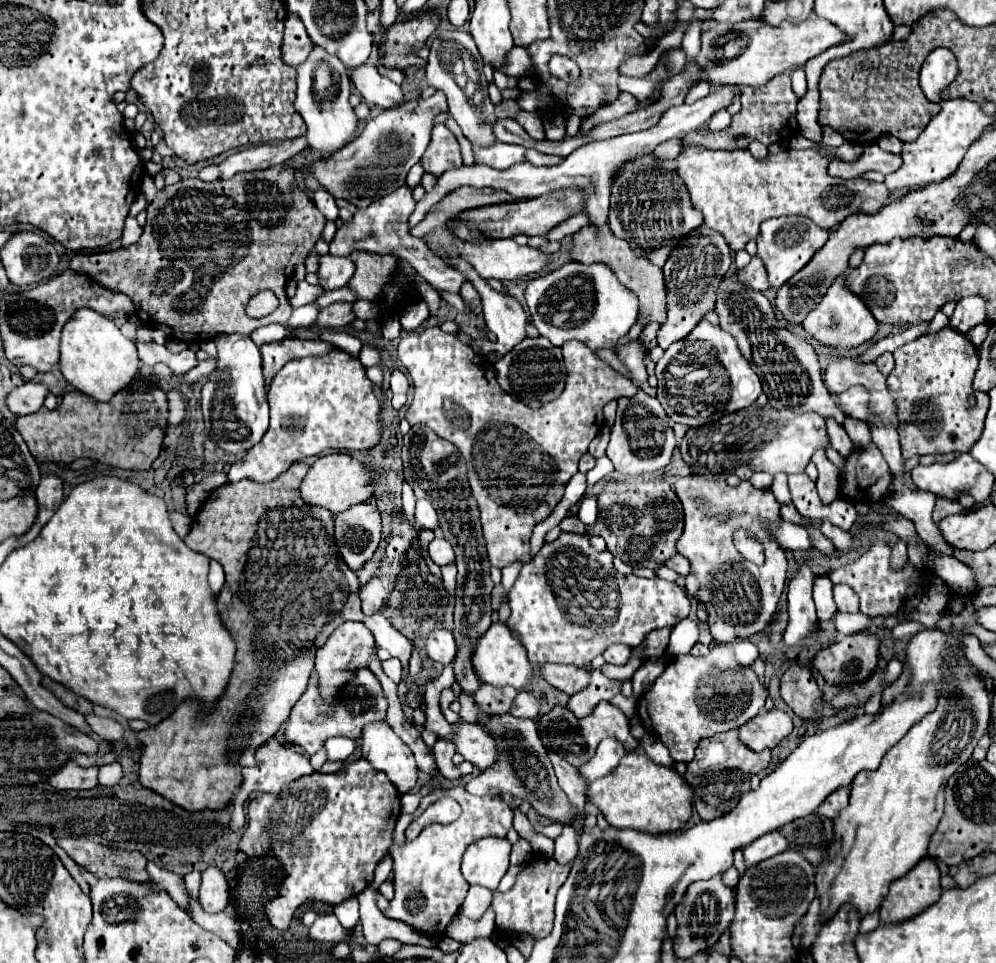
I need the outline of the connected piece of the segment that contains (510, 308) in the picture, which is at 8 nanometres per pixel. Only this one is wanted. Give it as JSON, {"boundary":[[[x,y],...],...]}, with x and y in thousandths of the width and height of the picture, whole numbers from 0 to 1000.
{"boundary":[[[456,266],[456,268],[452,268],[452,272],[482,303],[488,341],[490,341],[490,345],[494,345],[500,351],[496,355],[496,361],[498,361],[498,366],[502,366],[506,370],[520,355],[524,355],[528,351],[526,336],[530,334],[530,330],[528,330],[524,318],[516,309],[508,309],[506,305],[494,301],[490,291],[480,287],[480,282],[476,282],[476,276],[472,276],[464,266]]]}

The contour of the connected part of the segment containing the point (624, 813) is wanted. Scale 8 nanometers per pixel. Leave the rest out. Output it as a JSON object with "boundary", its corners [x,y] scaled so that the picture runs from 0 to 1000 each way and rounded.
{"boundary":[[[631,781],[616,802],[592,812],[588,820],[590,833],[596,835],[616,860],[669,866],[683,862],[695,847],[695,820],[691,814],[685,812],[677,798],[663,795],[649,783]]]}

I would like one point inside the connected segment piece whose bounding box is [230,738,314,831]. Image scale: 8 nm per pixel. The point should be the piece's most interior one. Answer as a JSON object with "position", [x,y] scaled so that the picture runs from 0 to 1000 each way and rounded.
{"position":[277,795]}

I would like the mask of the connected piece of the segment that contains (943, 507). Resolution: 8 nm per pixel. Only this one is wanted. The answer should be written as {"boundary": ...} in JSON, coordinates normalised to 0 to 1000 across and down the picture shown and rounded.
{"boundary":[[[942,517],[940,519],[940,525],[938,525],[938,542],[946,540],[950,534],[968,534],[979,531],[983,528],[983,524],[978,524],[973,530],[969,530],[960,521],[960,519],[950,519],[950,517]]]}

